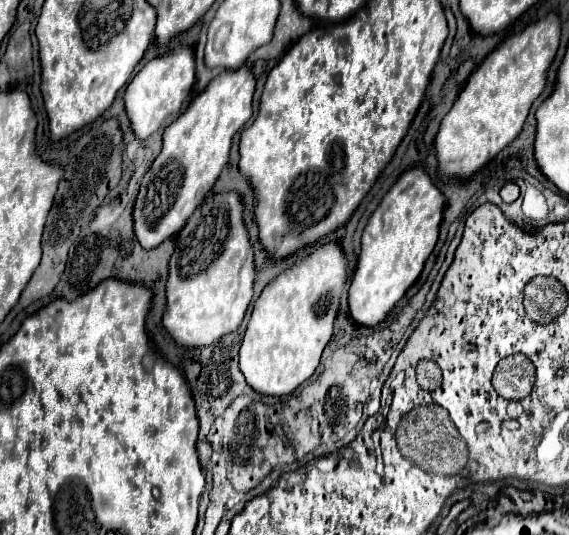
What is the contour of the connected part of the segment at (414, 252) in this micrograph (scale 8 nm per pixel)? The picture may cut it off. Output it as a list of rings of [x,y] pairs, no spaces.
[[[424,166],[406,170],[388,190],[364,228],[362,250],[348,292],[350,318],[356,324],[380,324],[394,308],[394,304],[416,282],[424,268],[424,262],[438,242],[444,208],[446,196],[434,186]]]

